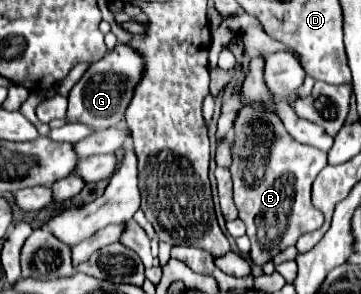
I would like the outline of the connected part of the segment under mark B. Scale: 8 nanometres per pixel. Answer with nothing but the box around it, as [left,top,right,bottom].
[233,58,327,266]

